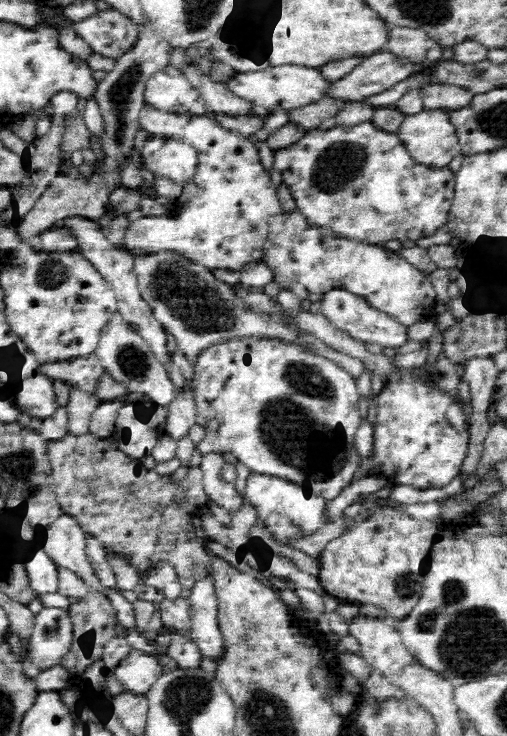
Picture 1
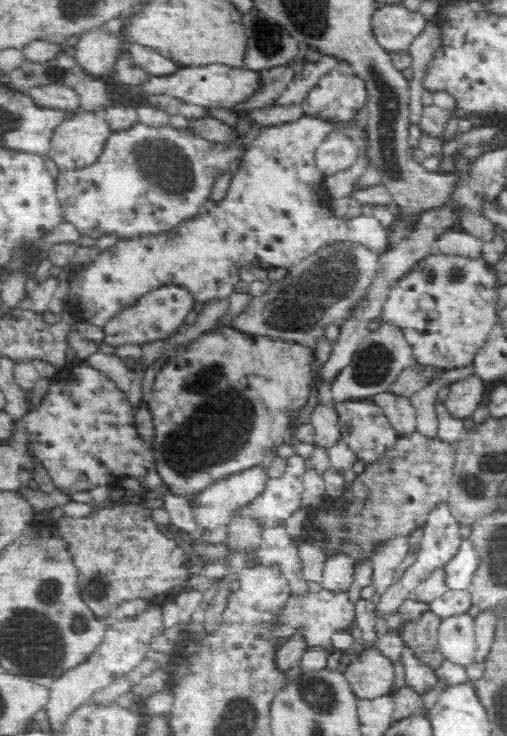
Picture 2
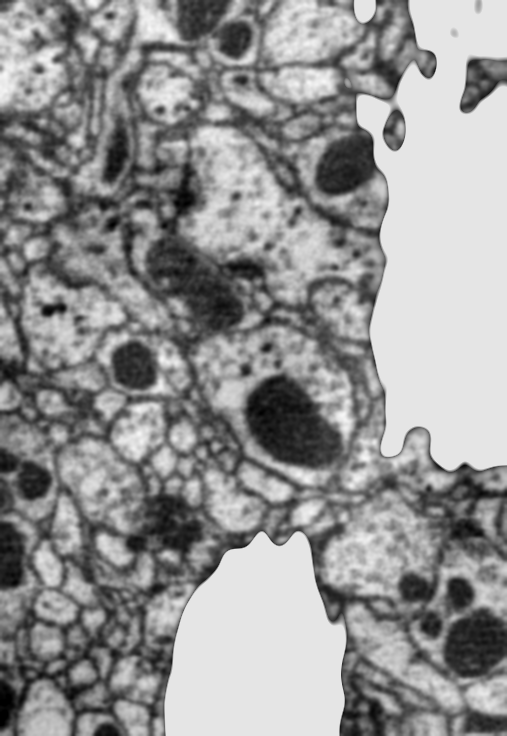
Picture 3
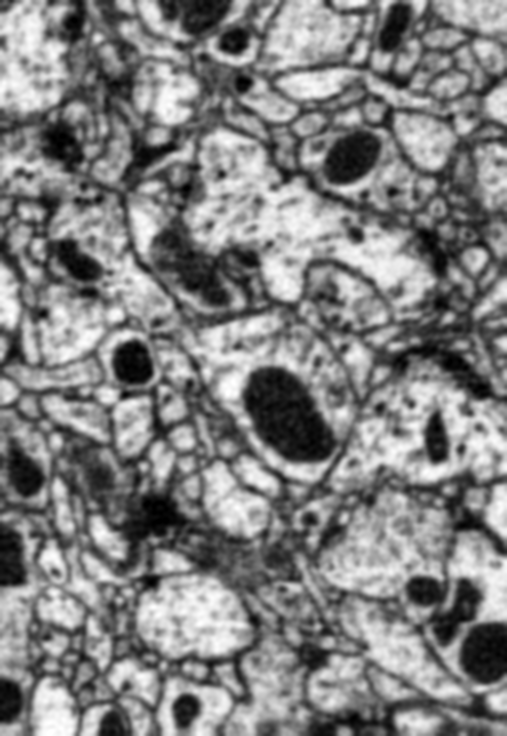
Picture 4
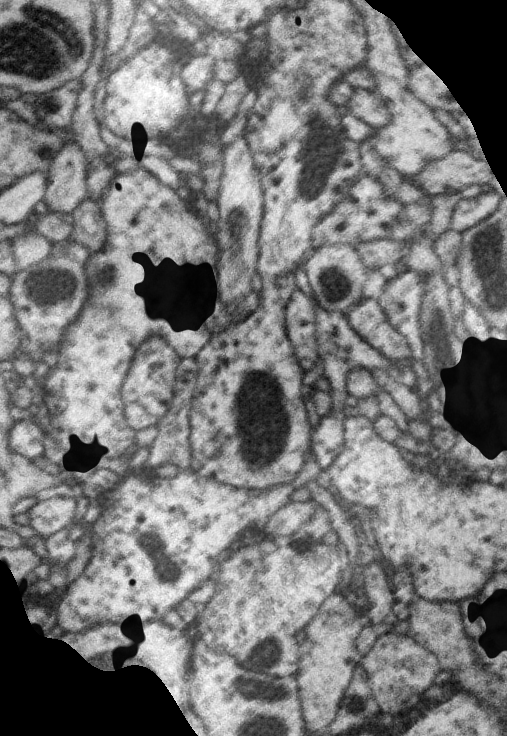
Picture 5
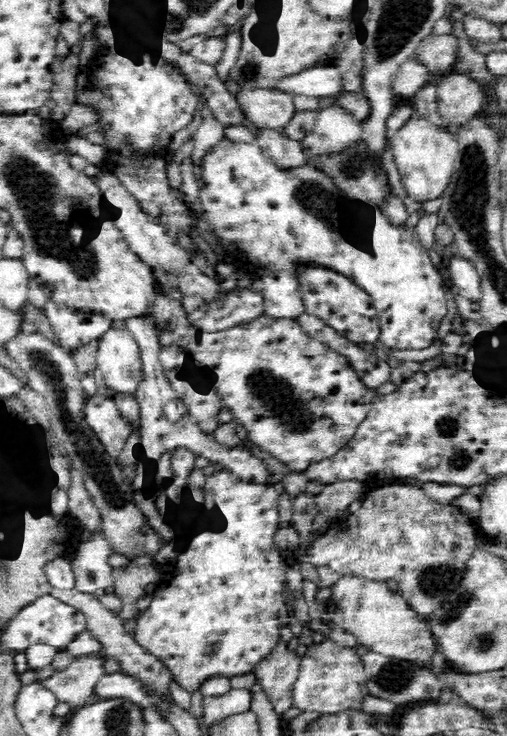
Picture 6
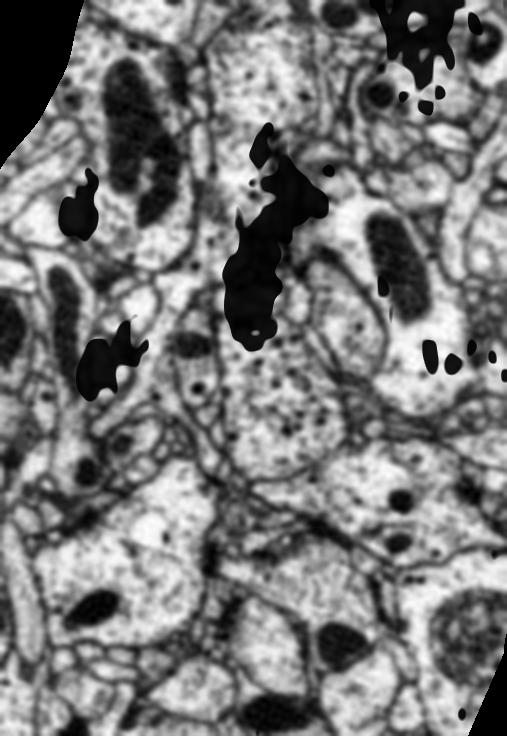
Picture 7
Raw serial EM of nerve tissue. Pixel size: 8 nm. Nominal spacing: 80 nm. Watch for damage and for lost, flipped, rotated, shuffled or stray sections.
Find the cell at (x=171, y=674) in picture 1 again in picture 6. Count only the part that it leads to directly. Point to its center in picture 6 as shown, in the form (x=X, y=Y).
(x=214, y=711)

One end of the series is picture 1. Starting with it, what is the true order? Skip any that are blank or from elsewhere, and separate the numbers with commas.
1, 2, 3, 4, 5, 6, 7

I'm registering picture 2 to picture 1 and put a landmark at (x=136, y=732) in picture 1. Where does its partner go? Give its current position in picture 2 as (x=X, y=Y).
(x=370, y=732)

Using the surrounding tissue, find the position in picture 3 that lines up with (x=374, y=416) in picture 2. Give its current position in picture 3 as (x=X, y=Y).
(x=132, y=416)

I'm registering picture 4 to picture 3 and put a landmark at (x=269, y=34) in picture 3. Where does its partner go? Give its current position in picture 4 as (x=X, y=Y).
(x=272, y=37)

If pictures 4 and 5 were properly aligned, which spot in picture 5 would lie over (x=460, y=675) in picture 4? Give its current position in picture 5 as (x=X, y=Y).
(x=300, y=728)

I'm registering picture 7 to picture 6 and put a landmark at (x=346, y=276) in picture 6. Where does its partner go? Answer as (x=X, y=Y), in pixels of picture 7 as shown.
(x=372, y=309)

